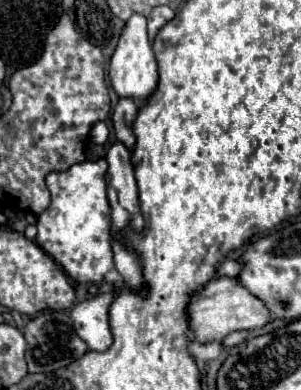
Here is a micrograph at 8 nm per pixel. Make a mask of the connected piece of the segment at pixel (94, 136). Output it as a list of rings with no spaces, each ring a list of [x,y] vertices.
[[[98,121],[90,131],[90,141],[92,143],[106,143],[106,139],[108,139],[108,127],[106,127],[106,123]]]

